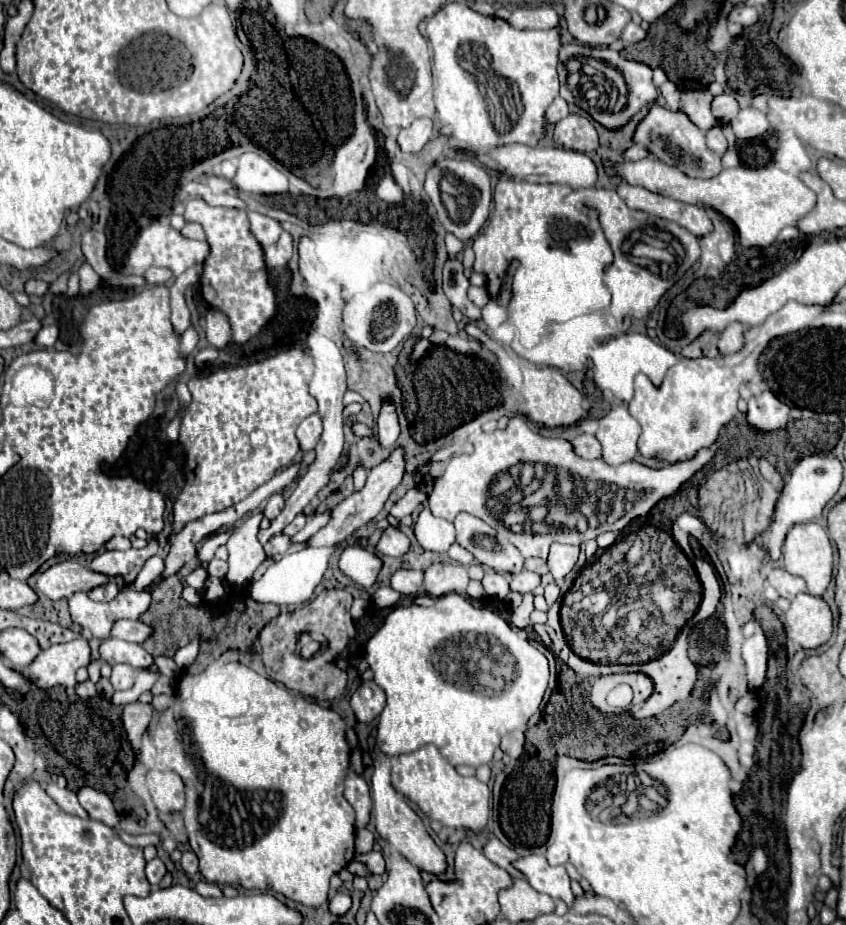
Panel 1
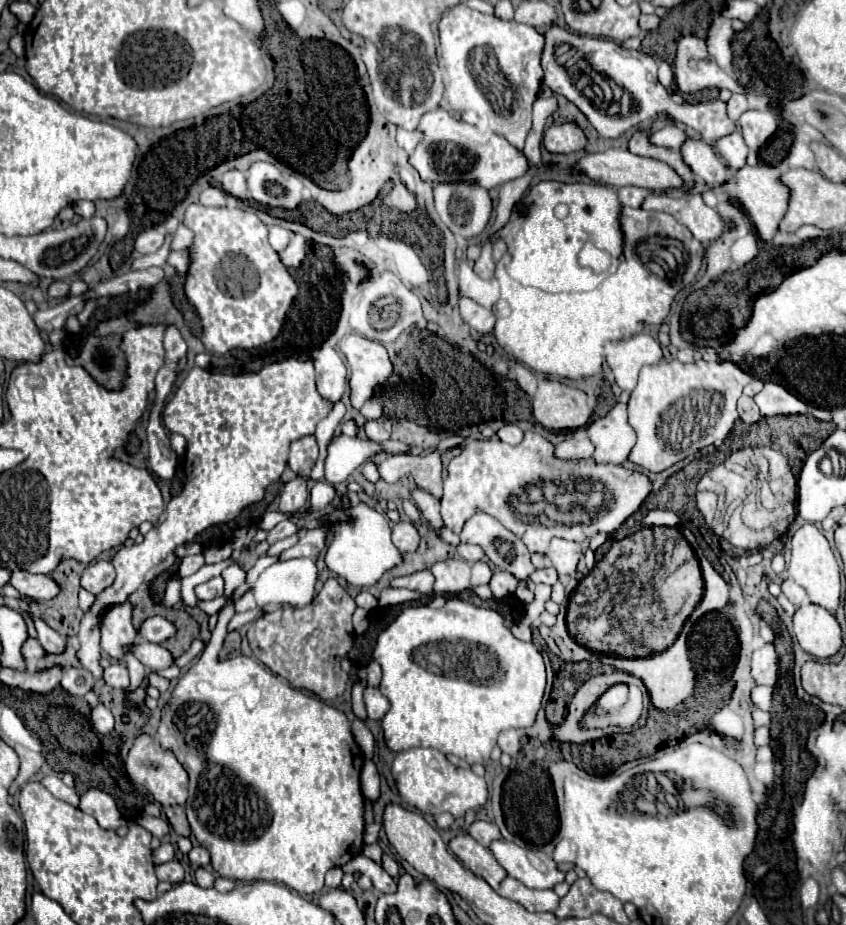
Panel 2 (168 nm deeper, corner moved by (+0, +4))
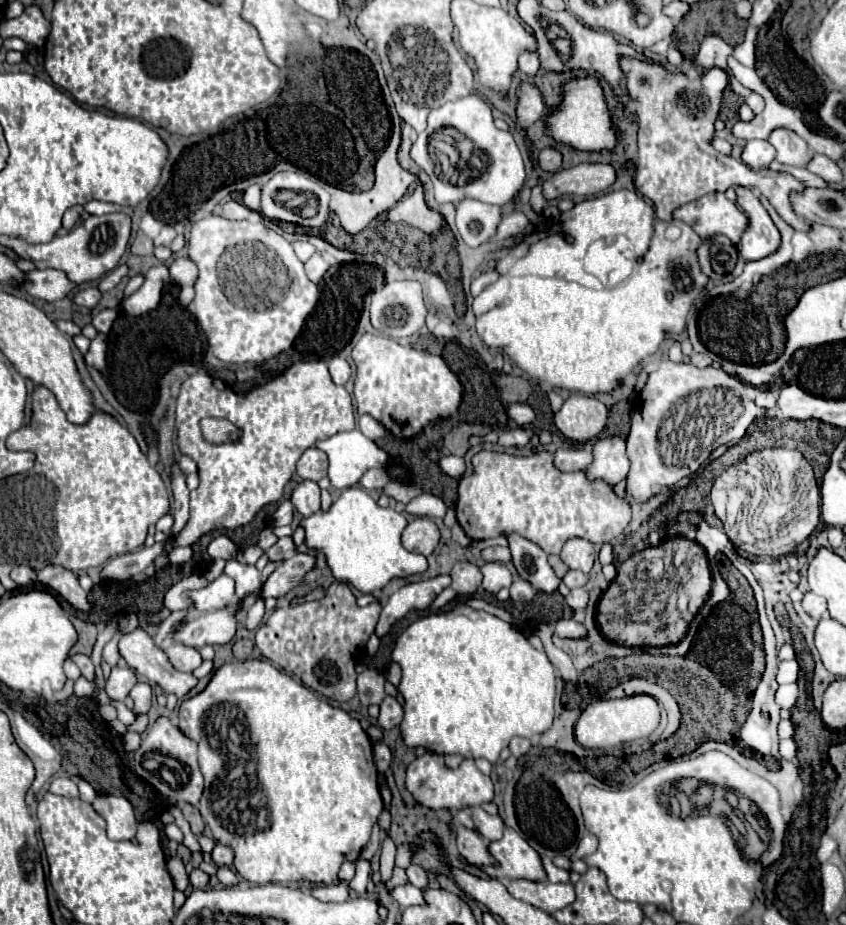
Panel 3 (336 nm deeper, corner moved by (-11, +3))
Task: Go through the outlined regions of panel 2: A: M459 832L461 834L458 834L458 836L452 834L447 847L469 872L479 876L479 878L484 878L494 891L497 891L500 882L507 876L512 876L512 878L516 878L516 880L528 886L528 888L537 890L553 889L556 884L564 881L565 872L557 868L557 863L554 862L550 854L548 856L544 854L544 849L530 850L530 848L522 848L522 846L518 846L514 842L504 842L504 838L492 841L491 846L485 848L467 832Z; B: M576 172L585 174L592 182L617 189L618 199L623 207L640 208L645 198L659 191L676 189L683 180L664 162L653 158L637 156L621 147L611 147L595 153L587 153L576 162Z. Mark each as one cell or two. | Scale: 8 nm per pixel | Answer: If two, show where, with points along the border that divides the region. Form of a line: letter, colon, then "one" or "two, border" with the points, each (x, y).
A: two, border (488, 848), (491, 855), (508, 875)
B: two, border (617, 189), (625, 185), (638, 185), (652, 189), (655, 192)

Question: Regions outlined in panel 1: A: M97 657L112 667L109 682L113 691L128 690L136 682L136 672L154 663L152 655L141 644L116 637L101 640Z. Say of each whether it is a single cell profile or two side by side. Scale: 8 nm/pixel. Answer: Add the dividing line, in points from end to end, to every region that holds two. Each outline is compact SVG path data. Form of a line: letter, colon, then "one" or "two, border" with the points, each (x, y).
A: two, border (111, 666), (114, 663), (122, 662), (131, 665), (137, 670)

